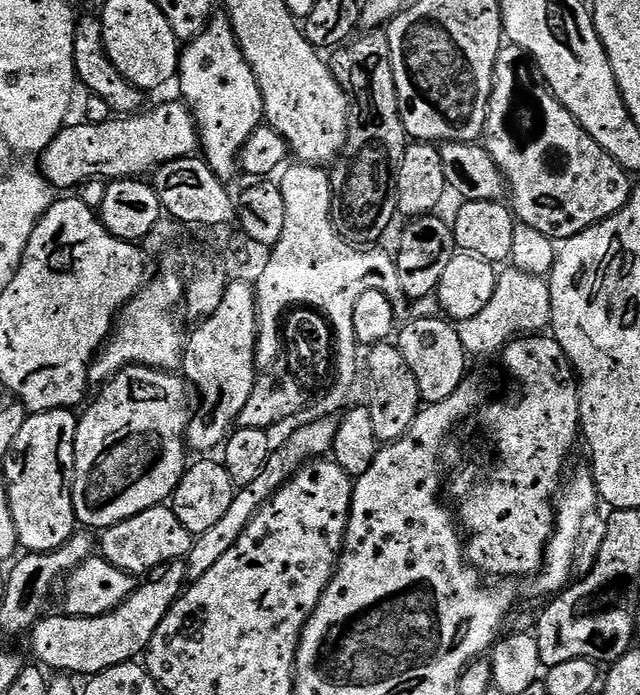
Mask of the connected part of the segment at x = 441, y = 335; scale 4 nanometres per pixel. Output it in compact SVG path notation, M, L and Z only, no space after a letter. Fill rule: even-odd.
M436 316L409 319L409 324L399 329L398 347L418 382L421 401L425 405L437 404L459 390L465 383L470 357L462 346L462 338L455 323ZM400 336L400 340L399 340Z

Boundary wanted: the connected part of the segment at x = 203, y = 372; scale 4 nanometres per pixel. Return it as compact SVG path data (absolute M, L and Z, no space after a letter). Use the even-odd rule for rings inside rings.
M232 280L228 289L222 294L222 302L218 302L218 310L214 314L203 317L200 324L187 337L184 345L183 375L187 383L200 395L200 405L195 405L188 421L186 444L193 453L208 454L211 448L219 449L226 437L233 431L239 421L246 402L250 402L250 394L258 379L256 362L256 336L258 334L258 318L256 317L256 289L244 280Z

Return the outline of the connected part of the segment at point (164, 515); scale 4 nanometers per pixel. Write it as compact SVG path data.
M157 506L150 510L142 510L142 514L134 514L134 518L126 518L118 522L113 528L103 529L98 548L104 559L118 566L123 572L141 574L151 568L163 569L174 560L184 560L188 551L192 549L193 533L178 522L171 507Z

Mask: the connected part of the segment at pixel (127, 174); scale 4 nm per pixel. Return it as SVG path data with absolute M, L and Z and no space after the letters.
M176 100L135 114L124 114L101 124L69 123L61 128L54 142L39 153L39 171L53 189L76 190L87 180L111 182L140 178L155 172L166 162L193 155L200 142L196 119L192 117L187 104Z

